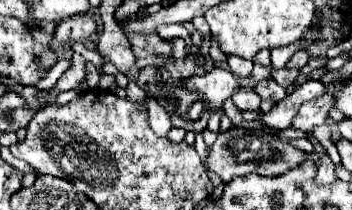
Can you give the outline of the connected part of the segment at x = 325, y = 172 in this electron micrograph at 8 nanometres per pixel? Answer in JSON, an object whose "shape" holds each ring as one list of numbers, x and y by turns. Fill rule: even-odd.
{"shape":[[312,131,306,133,306,139,312,141,314,151,320,155,320,165,318,165,316,183,320,183,320,185,322,185,322,183,334,183,334,181,336,181,336,177,334,177,334,165,332,165,330,157,328,157,326,149,318,143,318,139,312,135]]}

